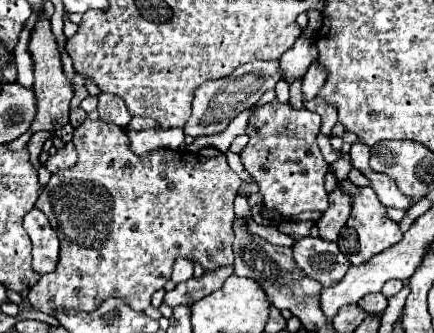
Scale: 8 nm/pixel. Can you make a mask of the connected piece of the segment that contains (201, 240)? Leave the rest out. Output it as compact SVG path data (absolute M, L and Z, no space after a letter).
M85 119L73 133L73 143L75 143L75 149L77 149L77 163L69 169L63 169L63 171L57 171L51 175L49 183L41 189L41 195L35 203L37 209L41 209L49 221L51 221L51 227L55 229L55 233L59 235L59 241L61 241L61 253L59 253L59 263L55 267L55 271L51 275L43 275L37 285L33 285L29 289L29 295L27 295L27 301L47 313L47 315L57 315L61 311L95 311L105 299L109 297L121 297L131 309L135 311L145 311L149 305L151 305L151 295L157 291L157 289L163 289L165 283L171 279L171 271L173 271L173 263L177 257L185 257L185 259L191 259L191 261L197 261L205 271L215 271L219 267L227 267L227 265L233 265L233 239L235 239L235 233L233 233L233 223L235 223L235 211L233 211L233 199L239 191L239 185L241 185L241 177L227 167L227 161L225 161L225 155L217 155L217 157L203 157L199 153L191 153L191 151L169 151L169 149L161 149L161 151L155 151L153 155L149 155L149 159L137 159L131 151L129 151L129 137L125 133L123 127L119 125L113 125L113 123L105 123L101 119L97 121L91 121L91 119Z

